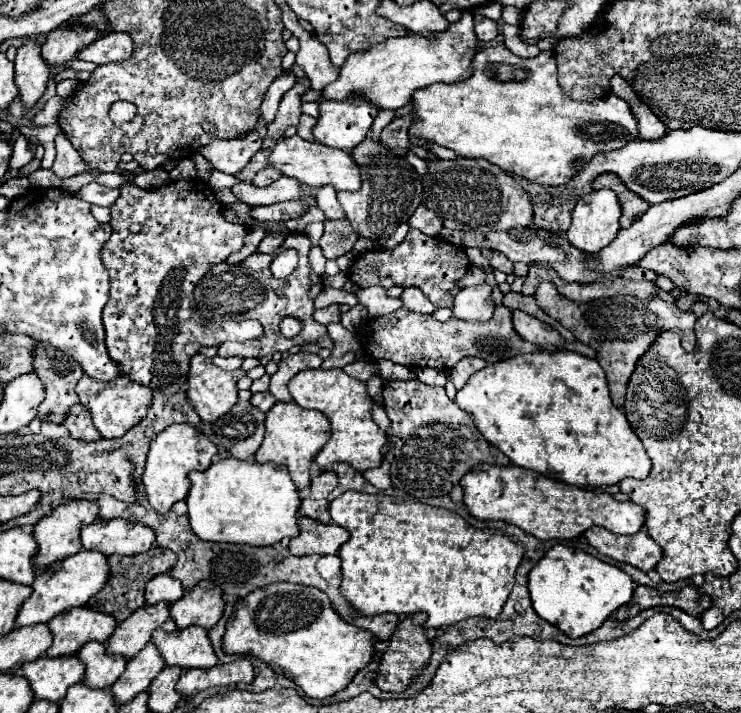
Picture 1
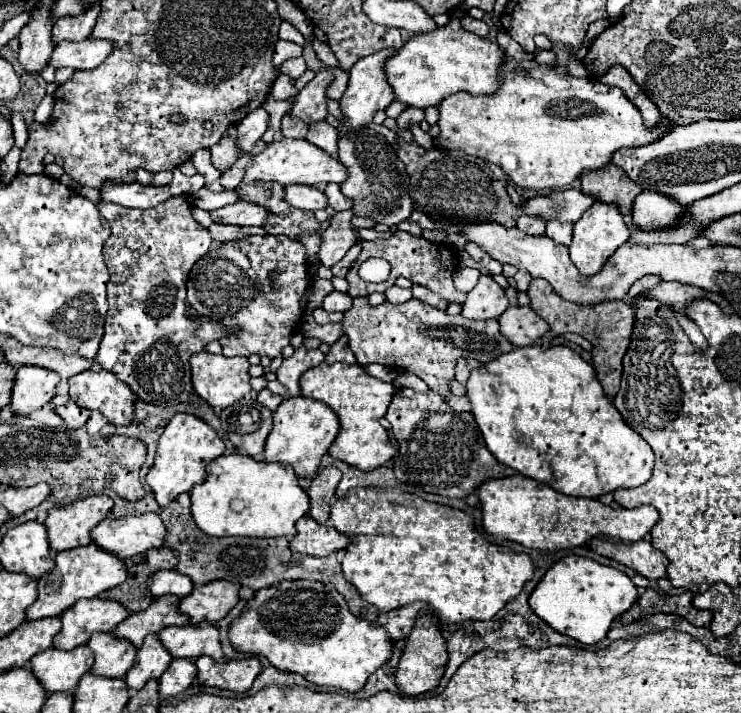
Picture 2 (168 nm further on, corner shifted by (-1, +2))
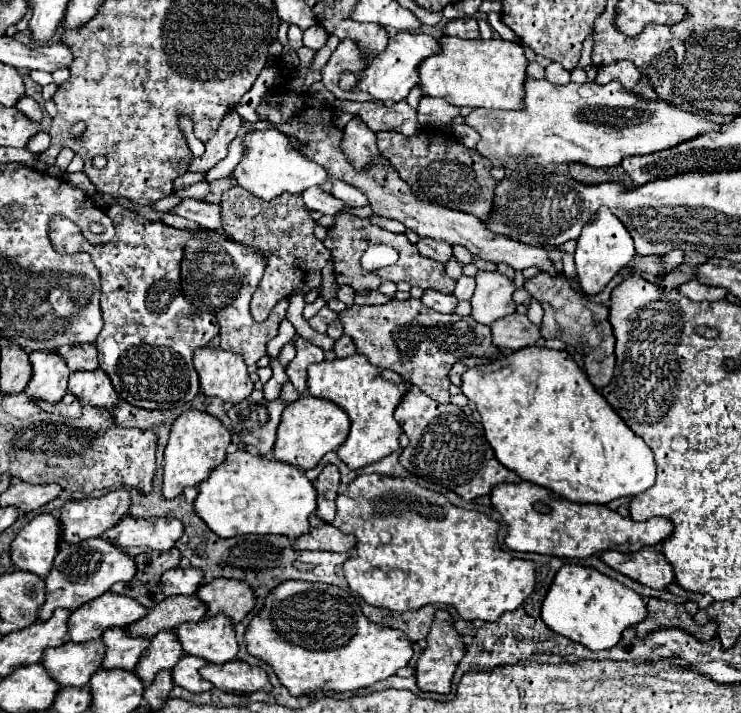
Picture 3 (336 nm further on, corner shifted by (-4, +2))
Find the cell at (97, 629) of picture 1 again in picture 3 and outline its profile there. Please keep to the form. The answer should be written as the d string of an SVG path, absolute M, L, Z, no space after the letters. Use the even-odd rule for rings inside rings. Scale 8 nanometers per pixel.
M106 592L100 598L80 606L68 618L68 636L72 642L96 640L106 628L126 628L128 624L146 616L148 610L128 596Z

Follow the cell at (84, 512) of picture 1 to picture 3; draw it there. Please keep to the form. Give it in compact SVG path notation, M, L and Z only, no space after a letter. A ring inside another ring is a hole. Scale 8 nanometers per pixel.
M118 488L100 498L84 498L82 502L66 502L60 508L62 540L66 544L78 544L88 538L102 536L126 516L130 508L130 496L126 488Z

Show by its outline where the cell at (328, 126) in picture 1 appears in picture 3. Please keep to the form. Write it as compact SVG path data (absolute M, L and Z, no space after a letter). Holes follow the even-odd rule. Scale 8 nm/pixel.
M398 32L396 36L390 38L386 50L380 52L378 56L374 56L372 62L362 70L362 78L358 80L358 84L352 90L368 92L378 102L386 102L386 100L400 102L418 84L418 74L416 74L418 62L422 62L430 54L436 54L436 50L438 50L438 40L430 38L428 34L422 34L422 32Z

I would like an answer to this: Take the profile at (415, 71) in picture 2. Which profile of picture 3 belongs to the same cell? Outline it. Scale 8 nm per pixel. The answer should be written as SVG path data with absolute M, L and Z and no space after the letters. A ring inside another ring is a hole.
M454 36L440 38L440 50L420 62L418 88L424 96L444 98L452 106L470 106L470 108L504 108L518 110L524 98L524 78L526 78L528 60L524 50L516 42L506 40L464 40Z

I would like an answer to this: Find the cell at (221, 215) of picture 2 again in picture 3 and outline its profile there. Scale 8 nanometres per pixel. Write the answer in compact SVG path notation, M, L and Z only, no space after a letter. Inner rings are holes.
M184 198L172 214L180 214L202 228L208 230L220 230L222 228L222 206L220 204L210 204L210 202L200 202L194 198Z

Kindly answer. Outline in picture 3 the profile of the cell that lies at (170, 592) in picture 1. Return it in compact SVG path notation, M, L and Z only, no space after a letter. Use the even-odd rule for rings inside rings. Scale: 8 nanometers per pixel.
M172 568L162 574L160 590L166 596L172 596L172 594L192 596L198 590L200 582L202 582L202 570L198 570L198 568L186 568L186 570Z

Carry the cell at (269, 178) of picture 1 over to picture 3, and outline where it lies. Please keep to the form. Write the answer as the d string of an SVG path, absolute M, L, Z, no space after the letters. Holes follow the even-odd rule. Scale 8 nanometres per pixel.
M234 186L222 194L220 204L224 232L236 242L260 248L268 258L264 278L260 280L260 286L250 304L250 312L256 322L264 322L264 318L268 318L270 310L280 298L308 292L320 284L320 272L330 260L330 250L324 246L322 240L314 236L318 222L306 210L300 194L284 192L280 194L280 198L266 202L262 198L256 198L248 190Z

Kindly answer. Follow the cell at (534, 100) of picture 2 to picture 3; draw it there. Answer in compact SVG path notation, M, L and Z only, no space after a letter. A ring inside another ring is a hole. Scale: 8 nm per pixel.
M526 78L524 82L522 110L474 108L466 116L466 124L472 126L480 134L480 142L476 146L478 154L492 160L494 166L510 168L514 172L520 172L520 170L532 172L538 166L544 168L550 164L570 164L570 162L580 162L592 168L618 166L622 158L626 156L642 156L642 154L666 150L666 148L676 146L678 142L694 138L696 134L712 132L720 126L712 118L704 118L700 114L686 112L676 106L668 106L662 100L644 102L644 98L624 90L620 82L610 82L606 86L600 86L596 82L584 82L584 84L568 82L566 86L558 86L548 80L536 80L536 78Z

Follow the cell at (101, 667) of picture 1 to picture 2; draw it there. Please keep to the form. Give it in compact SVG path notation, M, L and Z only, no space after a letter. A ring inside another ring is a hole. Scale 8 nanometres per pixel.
M113 632L93 634L87 646L95 654L93 674L101 674L105 678L125 678L137 654L137 648L129 640L117 638Z

